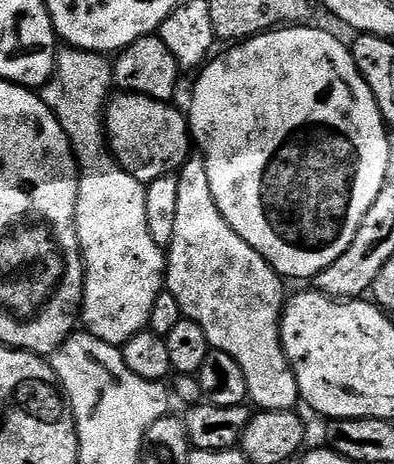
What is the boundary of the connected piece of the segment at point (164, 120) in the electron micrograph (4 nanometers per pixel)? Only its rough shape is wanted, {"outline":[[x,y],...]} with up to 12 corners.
{"outline":[[128,93],[105,105],[117,164],[140,183],[180,171],[189,120]]}

